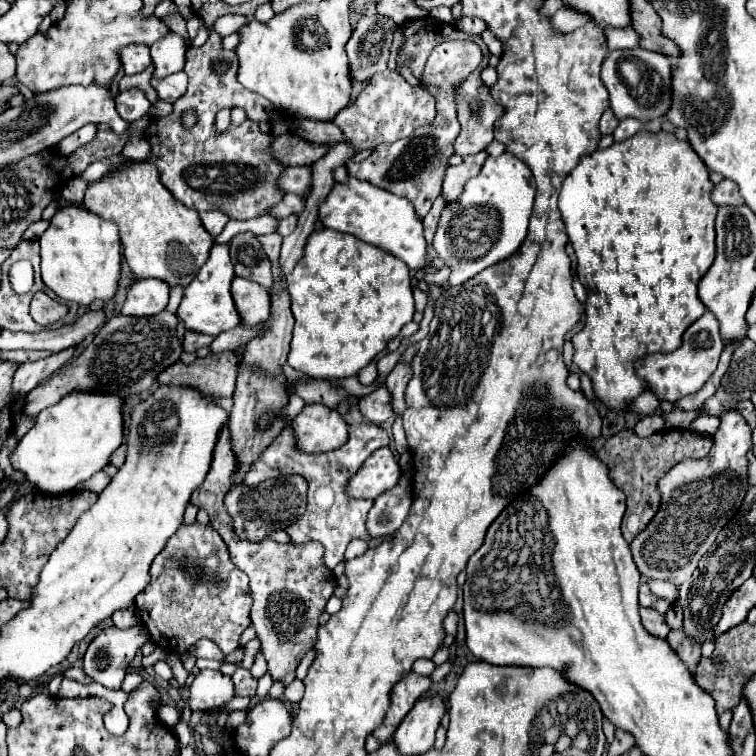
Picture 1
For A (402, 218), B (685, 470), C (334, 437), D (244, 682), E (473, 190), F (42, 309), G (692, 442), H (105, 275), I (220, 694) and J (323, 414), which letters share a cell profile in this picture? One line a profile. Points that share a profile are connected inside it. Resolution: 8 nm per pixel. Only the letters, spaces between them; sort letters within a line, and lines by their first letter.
A
B
C J
D
E
F
G
H
I

